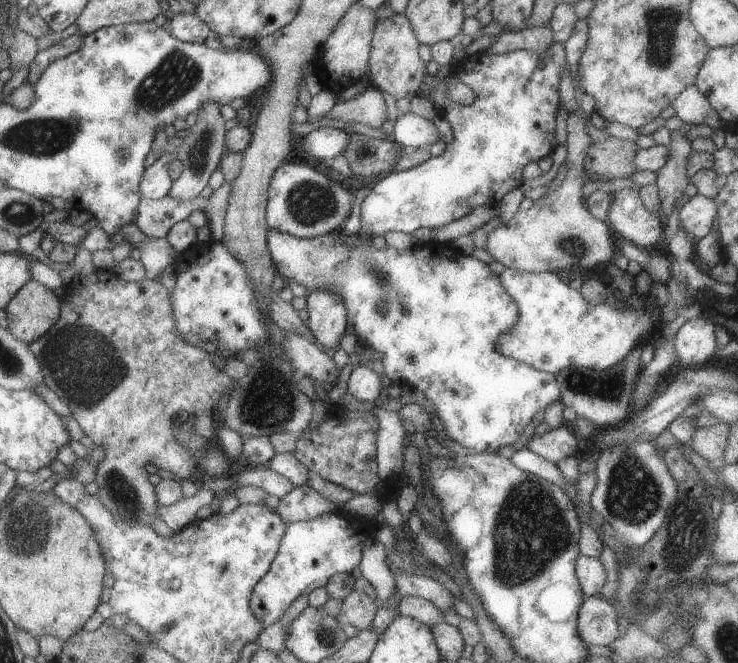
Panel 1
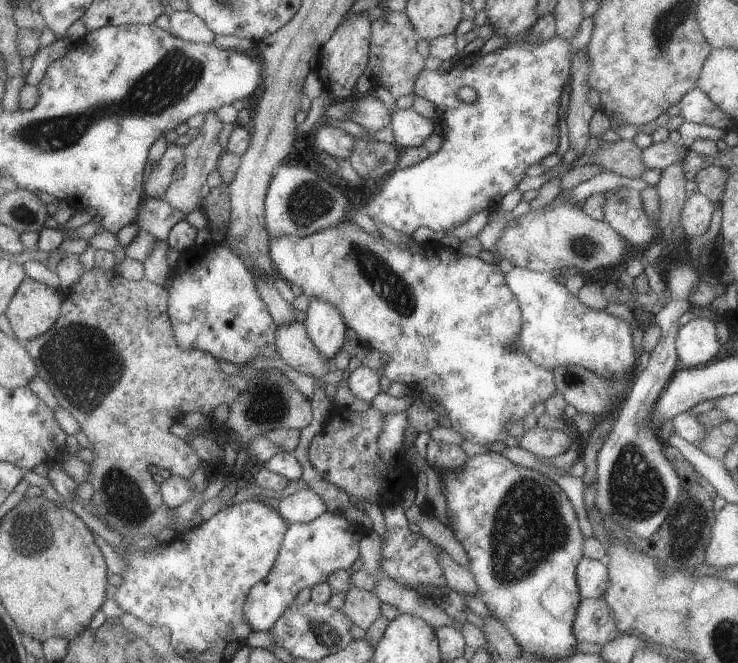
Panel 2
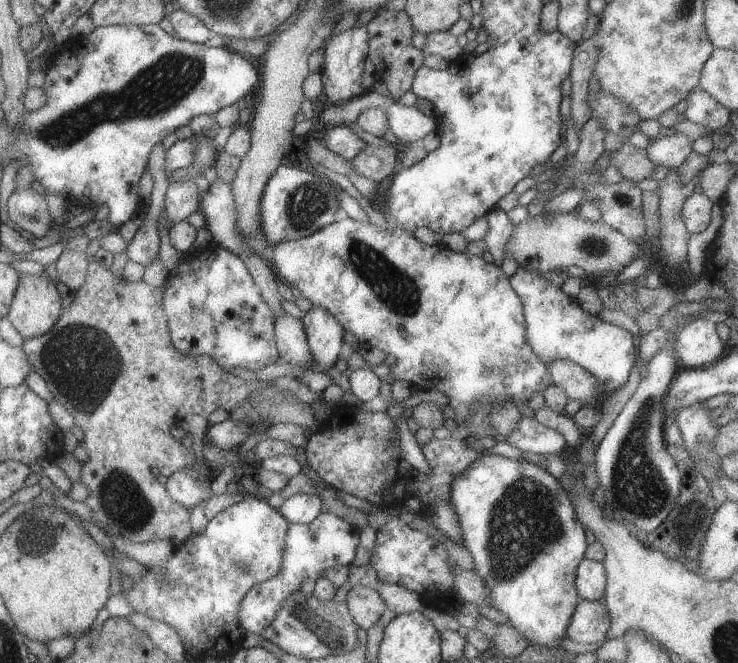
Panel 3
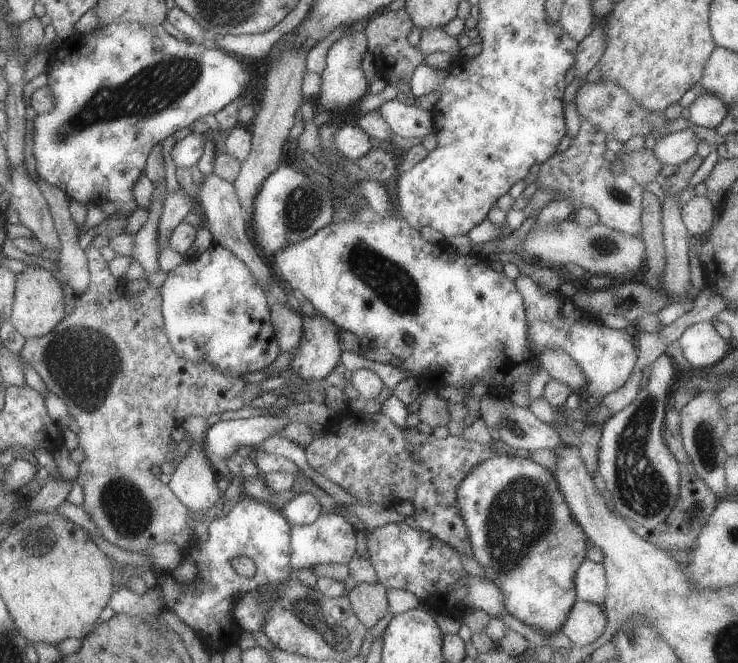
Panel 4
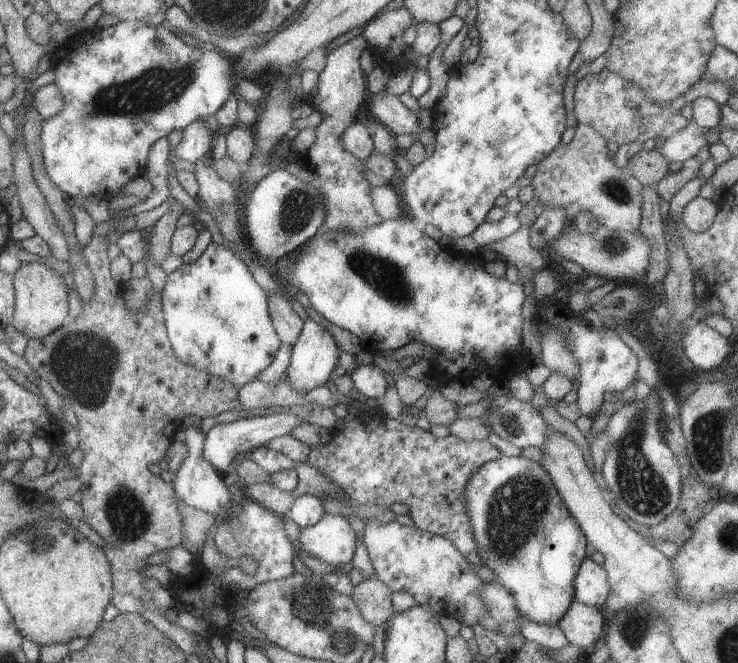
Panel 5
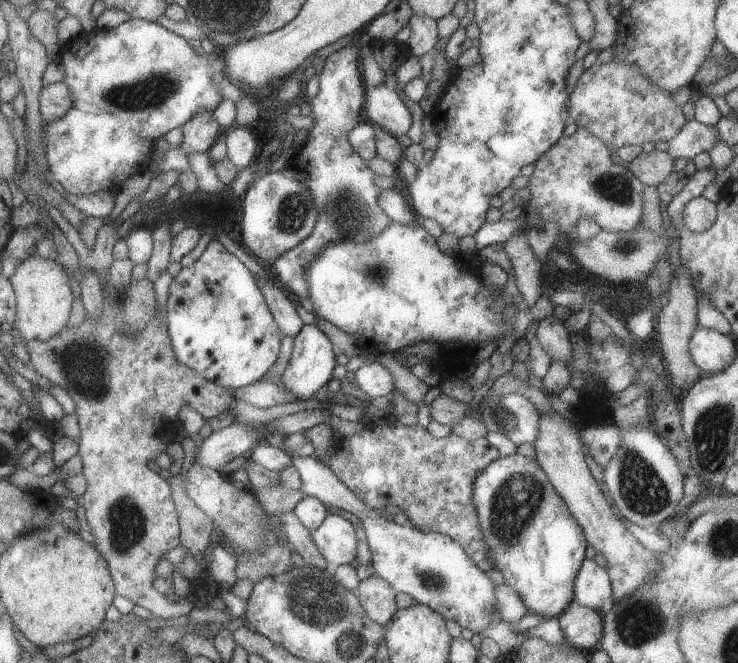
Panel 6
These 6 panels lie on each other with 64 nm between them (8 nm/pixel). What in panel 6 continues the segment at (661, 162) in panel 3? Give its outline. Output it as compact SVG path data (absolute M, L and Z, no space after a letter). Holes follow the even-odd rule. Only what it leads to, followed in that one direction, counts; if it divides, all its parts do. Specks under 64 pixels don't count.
M693 119L687 121L681 128L680 131L667 141L667 153L671 158L686 158L693 159L700 152L709 152L711 148L721 142L719 134L717 134L717 128L715 126L705 126L701 122Z

